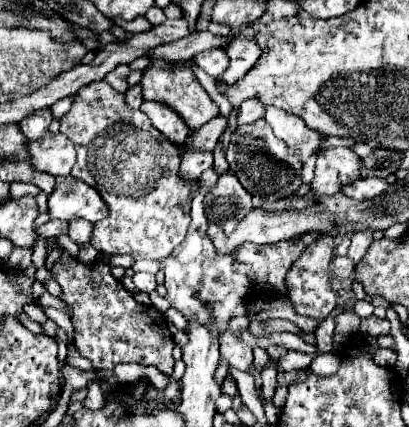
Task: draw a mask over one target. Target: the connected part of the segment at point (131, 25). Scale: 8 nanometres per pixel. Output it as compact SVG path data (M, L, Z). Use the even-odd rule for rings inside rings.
M144 16L136 17L134 20L129 22L121 18L112 18L112 22L114 22L116 26L120 26L120 28L133 34L150 30L153 26Z

